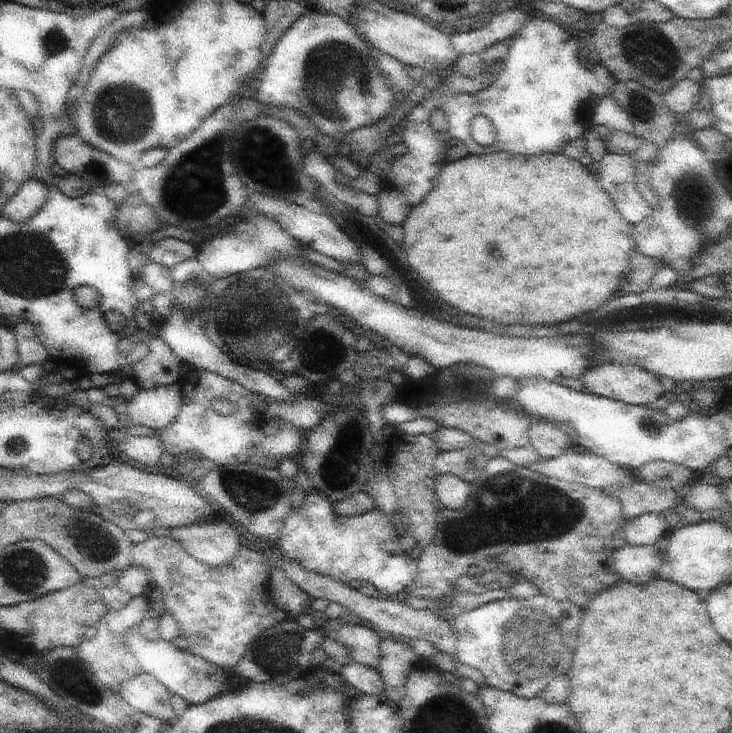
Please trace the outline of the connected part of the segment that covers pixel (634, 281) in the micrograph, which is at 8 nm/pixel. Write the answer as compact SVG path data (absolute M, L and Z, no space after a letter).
M635 251L628 266L629 281L625 288L630 293L643 293L651 286L654 275L665 266L658 259L643 255Z

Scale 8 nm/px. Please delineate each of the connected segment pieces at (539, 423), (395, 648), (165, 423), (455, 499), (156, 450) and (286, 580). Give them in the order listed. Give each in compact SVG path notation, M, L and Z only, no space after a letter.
M532 418L530 424L530 447L534 448L541 456L555 459L573 448L564 427L540 418Z
M390 637L381 641L381 659L377 669L384 679L386 696L399 708L405 697L408 675L422 659L406 643Z
M185 382L160 386L154 390L139 390L127 402L126 416L132 426L147 426L158 432L172 426L181 414Z
M444 473L436 481L435 493L441 506L460 510L471 495L471 484L459 476Z
M127 435L123 444L116 448L120 449L124 456L139 462L142 465L154 466L158 464L162 454L165 452L164 444L158 436L134 436Z
M271 568L268 592L275 604L296 620L300 613L309 611L306 604L310 597L281 569Z

